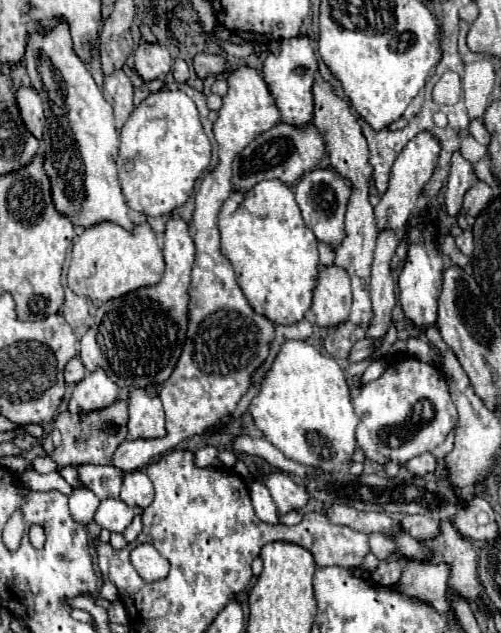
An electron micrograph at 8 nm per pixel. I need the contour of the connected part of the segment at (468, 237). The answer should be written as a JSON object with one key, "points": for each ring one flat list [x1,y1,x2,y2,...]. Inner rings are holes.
{"points":[[463,231,459,237,455,237,455,243,457,243,457,247,463,255,469,257,473,253,473,235,471,235,471,231]]}

